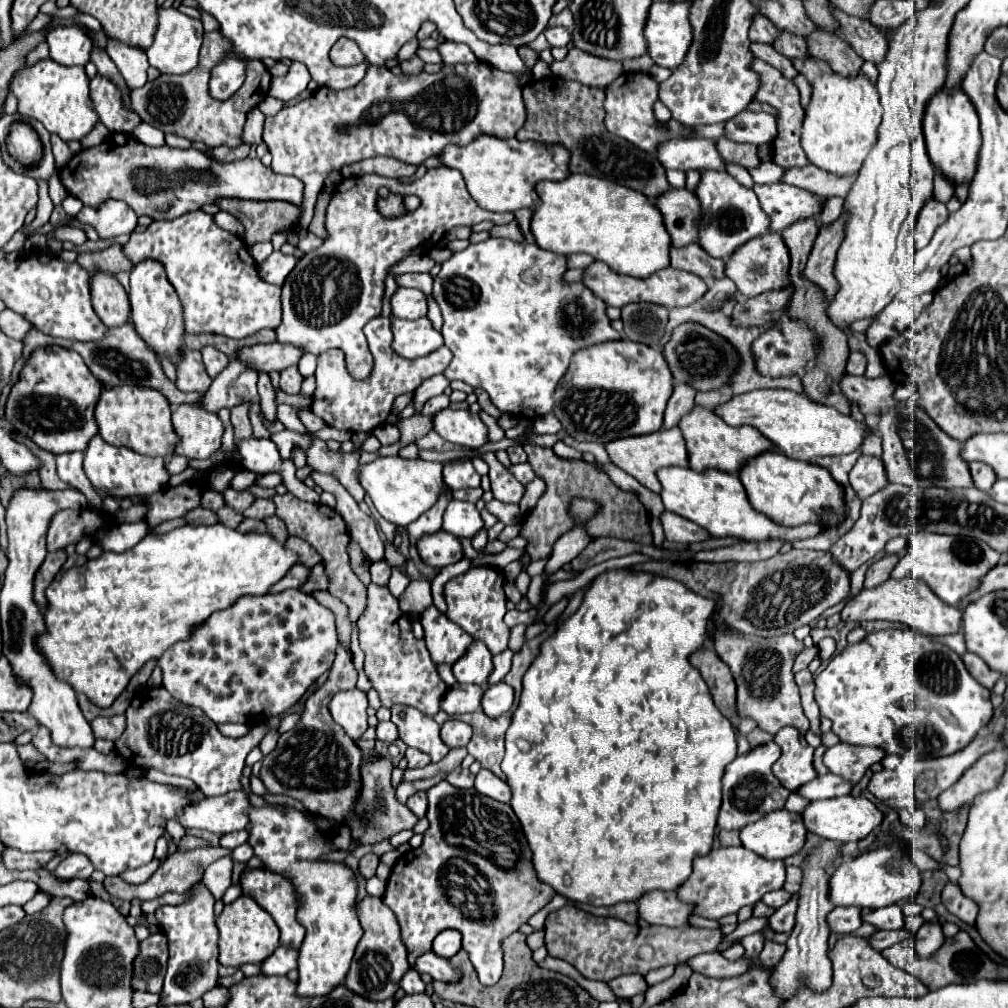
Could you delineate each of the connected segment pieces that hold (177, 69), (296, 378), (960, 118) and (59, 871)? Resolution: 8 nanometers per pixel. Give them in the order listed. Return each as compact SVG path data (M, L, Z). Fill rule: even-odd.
M160 7L158 15L160 15L160 21L158 21L156 37L154 37L152 47L146 51L150 65L160 69L160 73L170 73L170 75L188 73L190 69L194 69L198 65L198 51L200 51L202 35L204 35L200 19L188 17L174 7L170 7L170 9Z
M290 365L288 369L280 371L280 389L284 393L296 395L300 391L300 383L302 383L302 375L300 375L300 371L298 371L296 365L294 367Z
M942 87L940 93L936 93L936 97L928 99L924 111L924 137L928 155L936 169L940 169L956 185L972 181L980 149L980 127L978 127L978 113L970 97L960 87L952 91Z
M72 853L54 869L54 875L58 879L88 879L92 871L92 861L88 861L88 857L84 857L82 853Z

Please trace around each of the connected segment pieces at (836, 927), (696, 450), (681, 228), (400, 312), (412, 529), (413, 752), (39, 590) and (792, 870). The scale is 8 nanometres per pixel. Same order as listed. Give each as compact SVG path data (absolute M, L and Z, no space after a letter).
M834 907L828 913L828 927L832 933L854 933L862 925L860 907Z
M694 407L692 413L688 413L680 421L682 435L686 439L688 455L690 455L690 469L702 473L708 469L716 471L728 471L728 473L738 473L742 465L746 465L750 459L772 451L772 441L768 441L758 429L752 427L730 427L726 425L720 417L716 417L710 409L704 407Z
M670 189L658 197L656 207L664 215L664 225L672 237L672 247L696 243L696 217L700 217L700 201L688 189Z
M398 287L390 299L392 317L396 319L418 319L426 315L426 295L418 289Z
M446 485L444 487L444 497L440 497L440 501L436 501L436 505L428 513L422 513L412 525L408 525L410 545L416 545L418 537L424 535L424 533L440 531L440 527L442 527L442 515L444 515L444 509L448 507L450 501L452 501L452 489L448 489L448 485Z
M412 747L406 749L404 757L408 759L408 767L424 767L424 765L430 763L430 757L426 753L422 753L418 749L412 749Z
M58 549L58 553L48 553L44 563L40 565L40 569L36 571L34 577L34 601L40 607L40 611L46 609L46 599L44 599L44 591L50 585L50 581L54 579L54 575L60 571L60 567L66 561L66 551Z
M786 867L784 889L788 893L796 893L796 889L800 889L800 877L802 877L802 869L800 867Z

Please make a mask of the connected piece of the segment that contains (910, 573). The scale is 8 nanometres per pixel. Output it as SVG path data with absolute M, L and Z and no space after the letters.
M930 531L912 533L908 539L906 555L898 561L892 571L892 579L916 577L922 579L944 603L958 607L960 601L978 589L980 579L1000 561L1000 553L976 541L972 537L954 537L954 535L936 535Z

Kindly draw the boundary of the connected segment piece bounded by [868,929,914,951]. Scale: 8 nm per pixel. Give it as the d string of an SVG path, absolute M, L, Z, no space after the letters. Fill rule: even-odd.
M898 929L898 931L876 931L868 941L874 949L882 951L890 945L894 945L896 941L902 941L902 939L908 939L908 937L914 937L908 929Z

